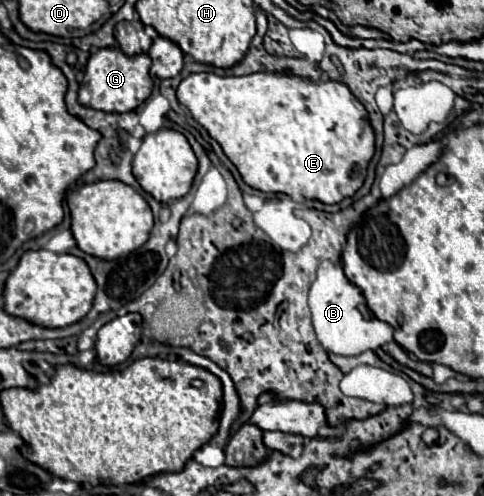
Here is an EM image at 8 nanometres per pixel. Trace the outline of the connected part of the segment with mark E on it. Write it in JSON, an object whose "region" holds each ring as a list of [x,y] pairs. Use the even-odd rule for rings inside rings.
{"region":[[[195,73],[179,83],[177,99],[221,145],[229,161],[241,173],[241,179],[257,191],[285,193],[293,199],[315,199],[333,205],[355,195],[365,181],[367,165],[375,153],[375,137],[365,107],[347,85],[337,81],[315,83],[283,73],[251,73],[245,77]]]}

